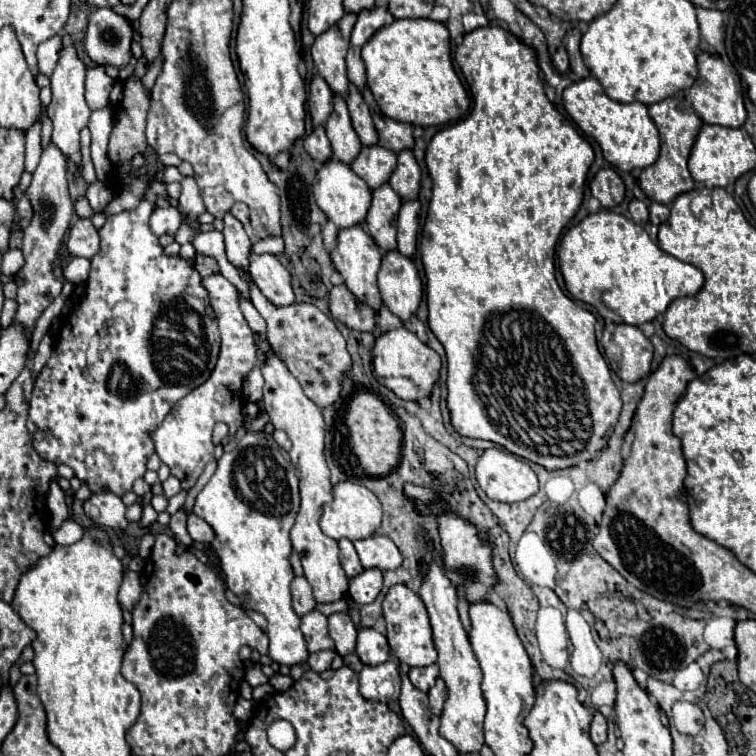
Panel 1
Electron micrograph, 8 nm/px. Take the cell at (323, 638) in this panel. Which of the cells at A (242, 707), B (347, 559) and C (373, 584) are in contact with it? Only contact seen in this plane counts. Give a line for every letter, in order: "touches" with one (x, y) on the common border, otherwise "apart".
A: apart
B: apart
C: apart

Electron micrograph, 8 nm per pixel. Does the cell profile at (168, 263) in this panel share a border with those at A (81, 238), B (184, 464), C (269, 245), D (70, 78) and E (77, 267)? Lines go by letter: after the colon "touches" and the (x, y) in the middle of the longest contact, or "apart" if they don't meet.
A: touches (99, 246)
B: touches (210, 373)
C: apart
D: apart
E: touches (90, 270)

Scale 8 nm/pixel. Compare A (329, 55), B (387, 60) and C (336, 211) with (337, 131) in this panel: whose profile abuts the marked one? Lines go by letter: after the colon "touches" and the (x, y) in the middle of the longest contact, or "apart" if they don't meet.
A: touches (341, 94)
B: apart
C: touches (340, 160)

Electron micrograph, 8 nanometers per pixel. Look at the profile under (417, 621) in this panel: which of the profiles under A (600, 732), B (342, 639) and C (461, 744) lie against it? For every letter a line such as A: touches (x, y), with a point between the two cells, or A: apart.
A: apart
B: apart
C: touches (430, 626)

